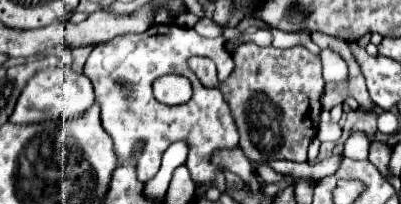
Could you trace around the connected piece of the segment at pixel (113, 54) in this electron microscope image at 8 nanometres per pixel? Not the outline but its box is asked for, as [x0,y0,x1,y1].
[83,25,239,187]

